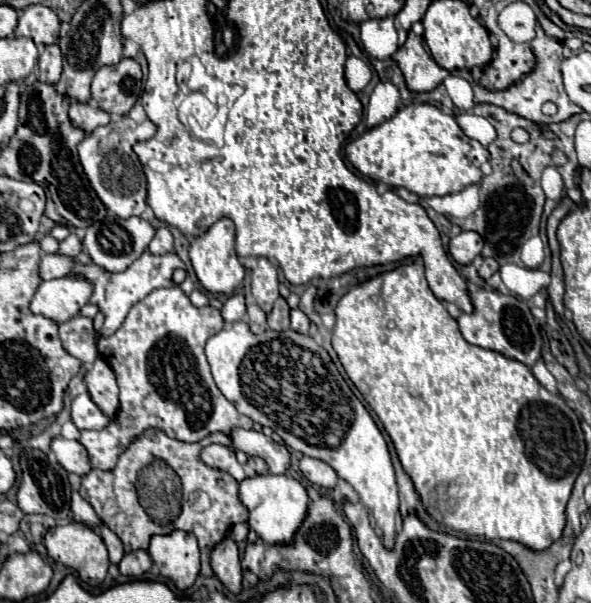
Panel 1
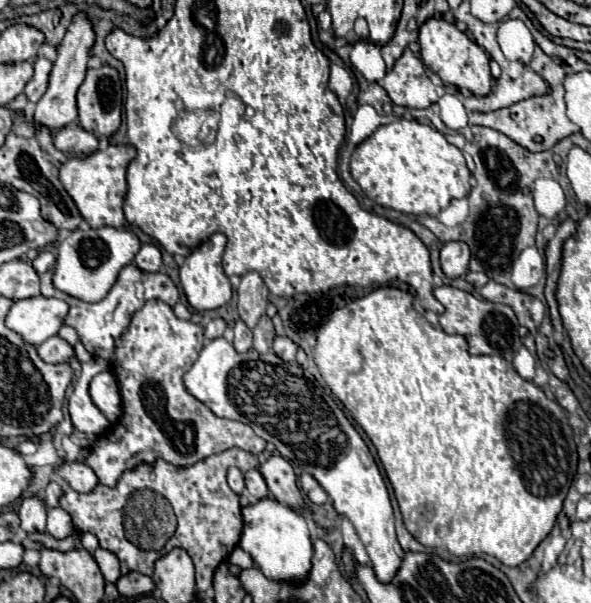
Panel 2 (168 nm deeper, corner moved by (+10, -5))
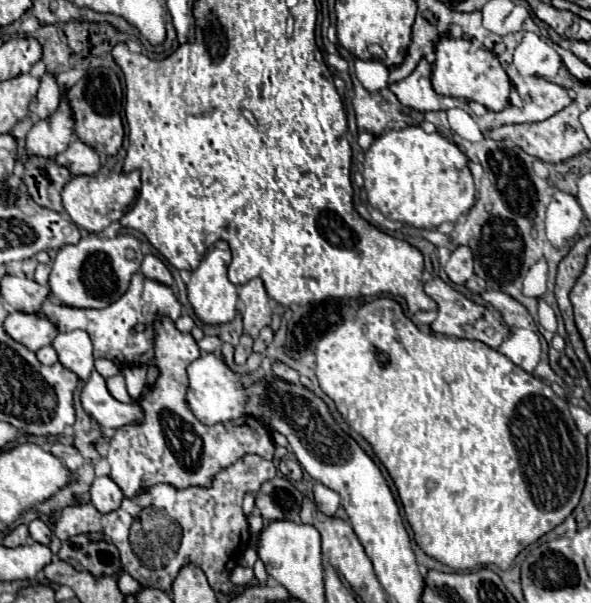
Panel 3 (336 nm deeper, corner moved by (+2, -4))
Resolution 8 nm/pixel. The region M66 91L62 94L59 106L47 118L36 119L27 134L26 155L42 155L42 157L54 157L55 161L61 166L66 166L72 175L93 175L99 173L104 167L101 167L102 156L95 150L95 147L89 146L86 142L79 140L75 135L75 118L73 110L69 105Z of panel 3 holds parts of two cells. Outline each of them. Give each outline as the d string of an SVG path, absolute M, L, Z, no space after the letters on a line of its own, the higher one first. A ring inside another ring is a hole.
M67 93L62 94L58 108L51 116L34 120L26 138L26 155L57 156L76 138L75 118Z
M77 137L71 140L63 152L54 156L54 159L61 166L66 166L72 175L93 175L104 168L99 162L102 156L98 150Z

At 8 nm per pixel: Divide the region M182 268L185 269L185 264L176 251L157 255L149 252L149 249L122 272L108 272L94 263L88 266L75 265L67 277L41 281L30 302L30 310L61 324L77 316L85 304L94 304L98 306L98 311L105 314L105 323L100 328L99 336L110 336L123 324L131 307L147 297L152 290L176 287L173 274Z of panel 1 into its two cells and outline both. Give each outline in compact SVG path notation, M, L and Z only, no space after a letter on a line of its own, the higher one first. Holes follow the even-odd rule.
M147 249L138 260L135 260L122 272L108 272L97 266L97 264L92 263L88 266L75 265L70 270L70 275L81 273L81 275L86 277L86 281L90 281L91 285L93 285L94 292L91 295L90 304L98 306L98 311L105 314L105 323L100 328L99 336L110 336L123 324L131 307L147 297L152 290L176 287L173 281L173 274L175 270L182 268L185 269L185 264L176 251L157 255Z
M81 273L67 275L67 277L64 278L41 281L41 284L37 287L35 295L33 295L30 302L30 310L35 314L41 314L46 318L52 318L54 322L61 324L73 318L73 316L77 316L82 306L90 303L93 292L93 285L91 285L90 281L86 281L86 277L81 275Z

